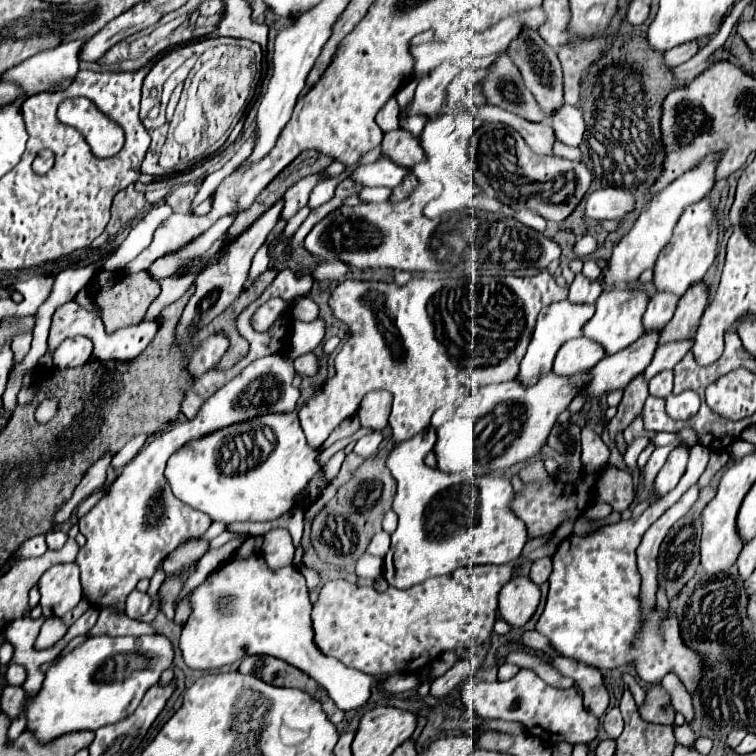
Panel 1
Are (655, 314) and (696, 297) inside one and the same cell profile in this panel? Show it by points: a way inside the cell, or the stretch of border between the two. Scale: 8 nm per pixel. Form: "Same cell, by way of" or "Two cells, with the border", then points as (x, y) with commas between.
Two cells, with the border (661, 330), (674, 316), (681, 296)

